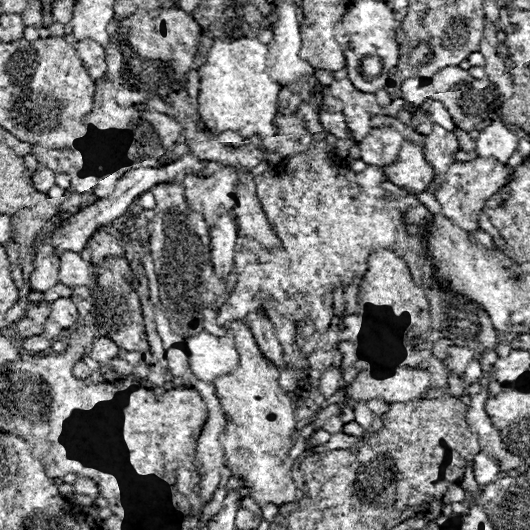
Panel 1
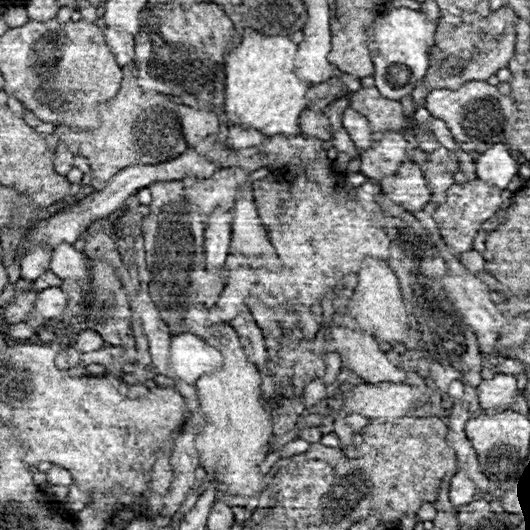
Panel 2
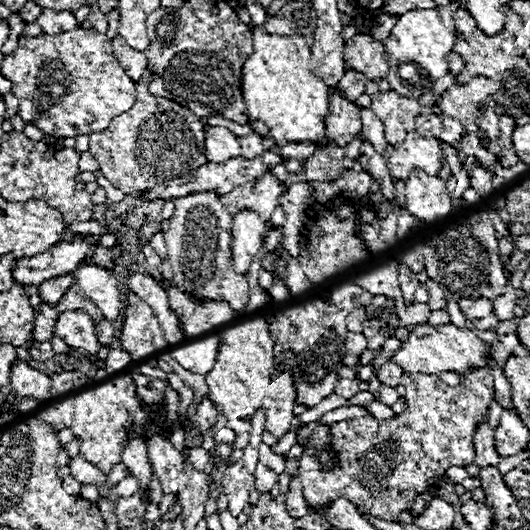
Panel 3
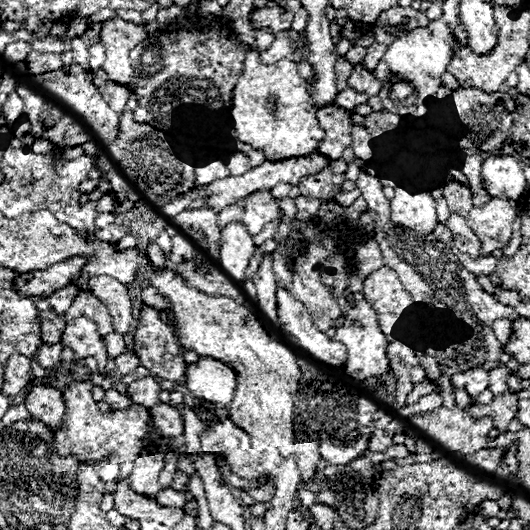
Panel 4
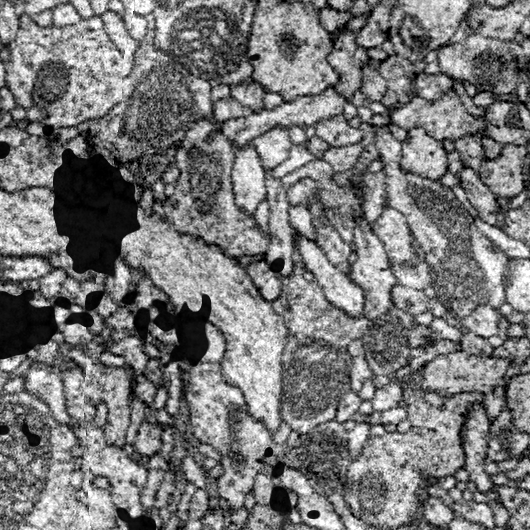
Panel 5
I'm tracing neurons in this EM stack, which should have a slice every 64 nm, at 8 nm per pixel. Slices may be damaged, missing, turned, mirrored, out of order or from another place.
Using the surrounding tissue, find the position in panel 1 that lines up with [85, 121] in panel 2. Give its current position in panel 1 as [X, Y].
[62, 137]

